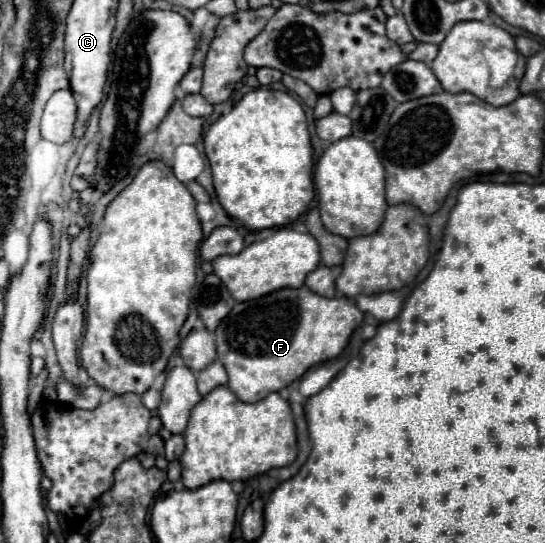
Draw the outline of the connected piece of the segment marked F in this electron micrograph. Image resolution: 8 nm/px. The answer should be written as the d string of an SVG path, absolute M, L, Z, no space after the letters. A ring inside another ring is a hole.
M281 288L257 300L237 302L231 314L221 320L215 330L217 338L217 358L225 364L229 374L229 388L235 396L243 402L259 402L267 394L277 392L291 382L299 380L309 368L327 362L343 352L347 346L353 330L363 322L361 310L355 306L355 300L339 296L339 298L325 298L309 292L309 288Z

